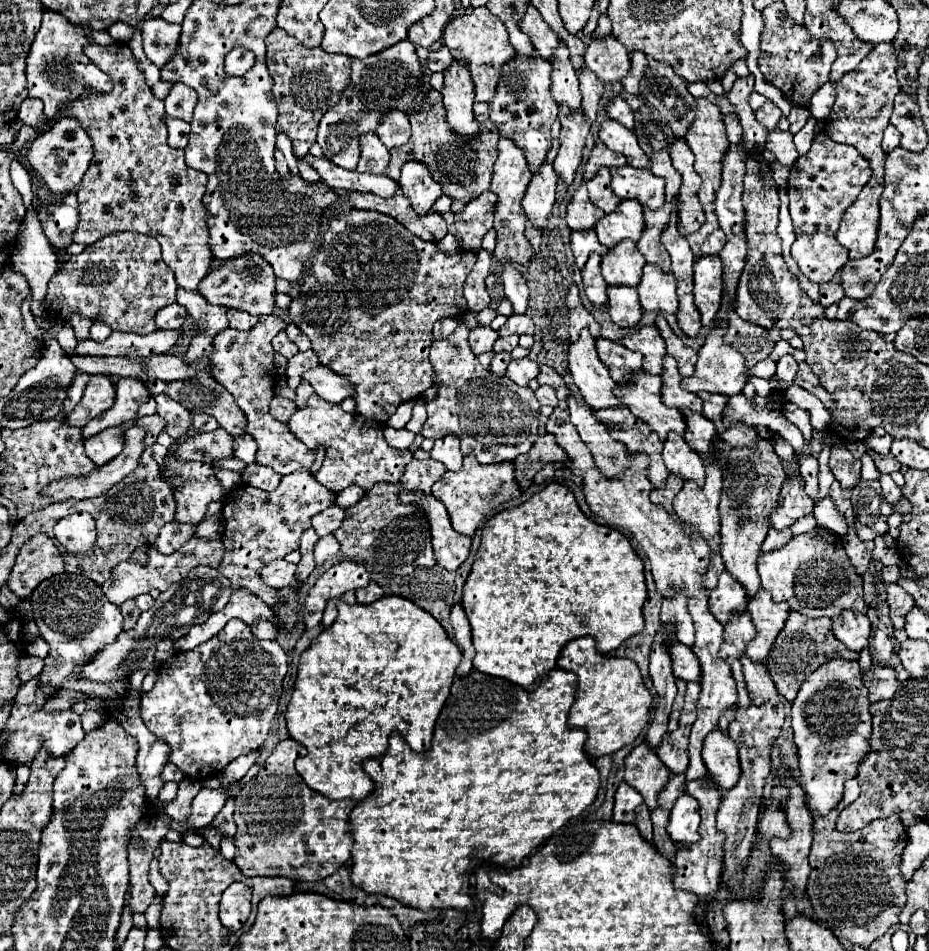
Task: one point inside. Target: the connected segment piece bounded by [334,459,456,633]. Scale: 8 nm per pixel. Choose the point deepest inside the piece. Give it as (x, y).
(393, 541)

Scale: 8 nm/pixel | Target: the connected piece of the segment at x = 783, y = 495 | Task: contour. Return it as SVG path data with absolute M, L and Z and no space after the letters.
M798 477L790 479L782 491L780 491L780 501L778 501L778 509L770 515L770 523L774 529L782 531L786 527L790 527L796 519L810 515L812 513L812 501L810 497L804 493Z

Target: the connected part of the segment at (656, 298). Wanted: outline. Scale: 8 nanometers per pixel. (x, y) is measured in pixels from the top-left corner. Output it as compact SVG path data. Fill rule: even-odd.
M646 265L642 281L638 285L640 303L644 311L656 313L678 313L678 295L676 295L676 279L672 273L660 273L658 267Z

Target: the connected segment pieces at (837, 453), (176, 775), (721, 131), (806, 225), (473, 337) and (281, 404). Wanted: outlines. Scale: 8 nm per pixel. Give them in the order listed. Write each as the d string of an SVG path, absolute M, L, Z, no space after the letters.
M832 447L830 469L844 489L852 489L860 481L862 463L846 447Z
M166 763L166 767L164 767L160 777L162 777L162 781L174 781L174 783L180 783L184 779L182 771L178 771L174 763Z
M696 99L696 119L694 119L694 125L690 127L690 133L686 133L686 141L688 141L688 147L692 149L692 153L696 157L694 169L702 177L702 187L698 191L698 197L700 197L702 207L706 207L708 203L714 203L714 199L716 199L716 191L718 191L720 179L722 179L720 177L722 161L724 161L726 151L730 147L730 143L726 139L726 127L722 121L722 113L716 105L712 105L706 99Z
M818 133L812 141L810 151L802 155L790 169L788 197L796 235L804 233L834 235L838 231L844 211L858 197L858 193L862 191L870 177L872 169L868 161L852 145L836 143L826 133Z
M476 327L470 331L470 347L476 355L482 355L482 353L488 353L492 351L492 345L494 341L498 339L500 335L492 329L492 327Z
M274 397L274 399L272 399L272 403L270 403L270 413L272 413L272 417L274 417L274 419L278 419L278 421L288 423L288 421L290 421L290 417L294 415L294 411L296 411L296 405L294 405L290 399Z

